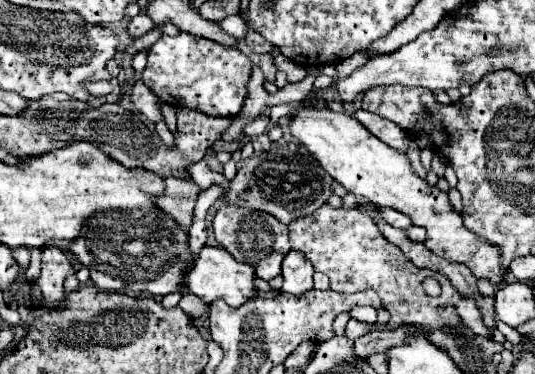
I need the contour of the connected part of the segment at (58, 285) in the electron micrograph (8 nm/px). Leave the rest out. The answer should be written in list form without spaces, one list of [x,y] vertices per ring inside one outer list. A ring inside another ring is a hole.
[[[44,248],[42,252],[42,274],[40,278],[32,284],[32,296],[34,300],[40,302],[60,302],[64,298],[64,288],[62,282],[66,276],[74,274],[70,256],[60,250],[60,248]]]

